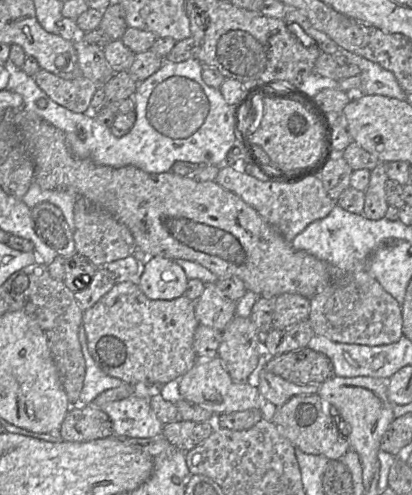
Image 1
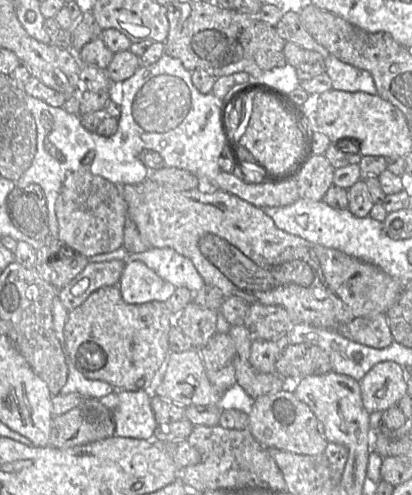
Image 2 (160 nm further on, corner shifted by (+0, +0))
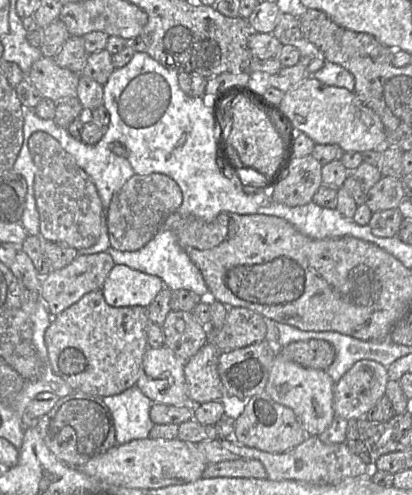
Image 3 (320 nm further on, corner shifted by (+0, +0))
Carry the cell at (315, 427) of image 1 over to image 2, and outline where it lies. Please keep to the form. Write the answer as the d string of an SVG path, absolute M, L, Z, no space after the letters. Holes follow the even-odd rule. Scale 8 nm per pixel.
M287 390L254 399L249 412L248 429L264 447L294 454L310 456L324 454L328 444L322 427L310 408L292 391Z

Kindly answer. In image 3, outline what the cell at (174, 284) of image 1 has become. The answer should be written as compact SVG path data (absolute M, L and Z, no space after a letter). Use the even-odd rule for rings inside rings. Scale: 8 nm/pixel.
M116 264L101 292L105 301L113 307L148 307L163 288L165 284L159 277Z

